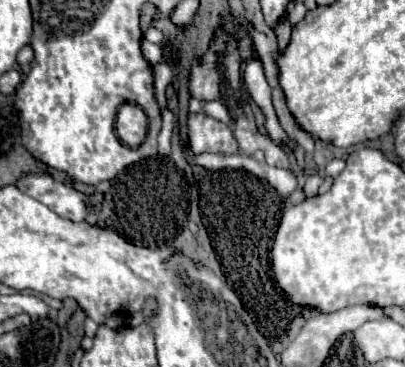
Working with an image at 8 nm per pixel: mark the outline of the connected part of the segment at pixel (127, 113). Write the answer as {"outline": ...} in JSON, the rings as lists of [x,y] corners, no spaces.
{"outline":[[[124,103],[116,115],[116,135],[128,147],[138,147],[148,131],[148,117],[146,113],[134,105]]]}

